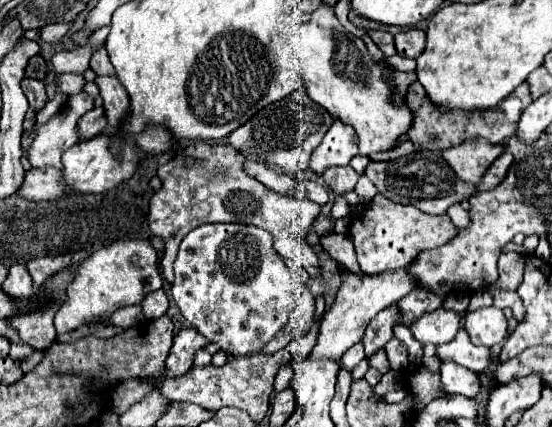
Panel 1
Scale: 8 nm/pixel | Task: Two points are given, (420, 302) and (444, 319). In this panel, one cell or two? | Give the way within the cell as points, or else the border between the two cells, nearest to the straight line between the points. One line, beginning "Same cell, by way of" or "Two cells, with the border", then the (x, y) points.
Two cells, with the border (411, 327), (411, 325), (418, 318), (421, 318), (424, 314), (427, 314), (428, 312), (433, 312), (434, 310), (437, 310), (438, 308), (442, 307)

